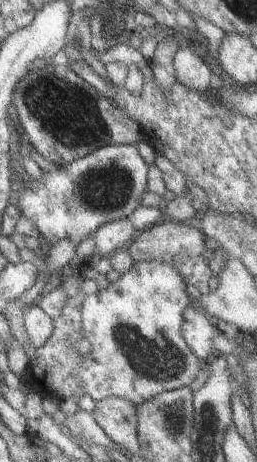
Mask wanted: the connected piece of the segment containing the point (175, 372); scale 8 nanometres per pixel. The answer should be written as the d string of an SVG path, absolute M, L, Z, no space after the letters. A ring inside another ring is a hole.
M144 260L132 262L127 271L120 273L120 276L115 281L110 282L109 287L106 287L105 289L100 288L97 292L86 295L82 300L79 312L83 337L88 341L90 347L88 347L88 351L82 355L81 362L77 366L77 384L79 383L81 387L80 397L82 397L82 395L88 395L88 397L91 397L92 400L96 401L105 398L106 396L112 396L128 400L135 404L141 404L144 400L152 398L157 393L188 386L194 379L198 368L202 366L203 362L191 352L191 349L188 349L188 346L181 336L183 309L186 306L193 304L192 299L188 297L185 292L185 286L183 278L180 277L175 266L156 260Z

